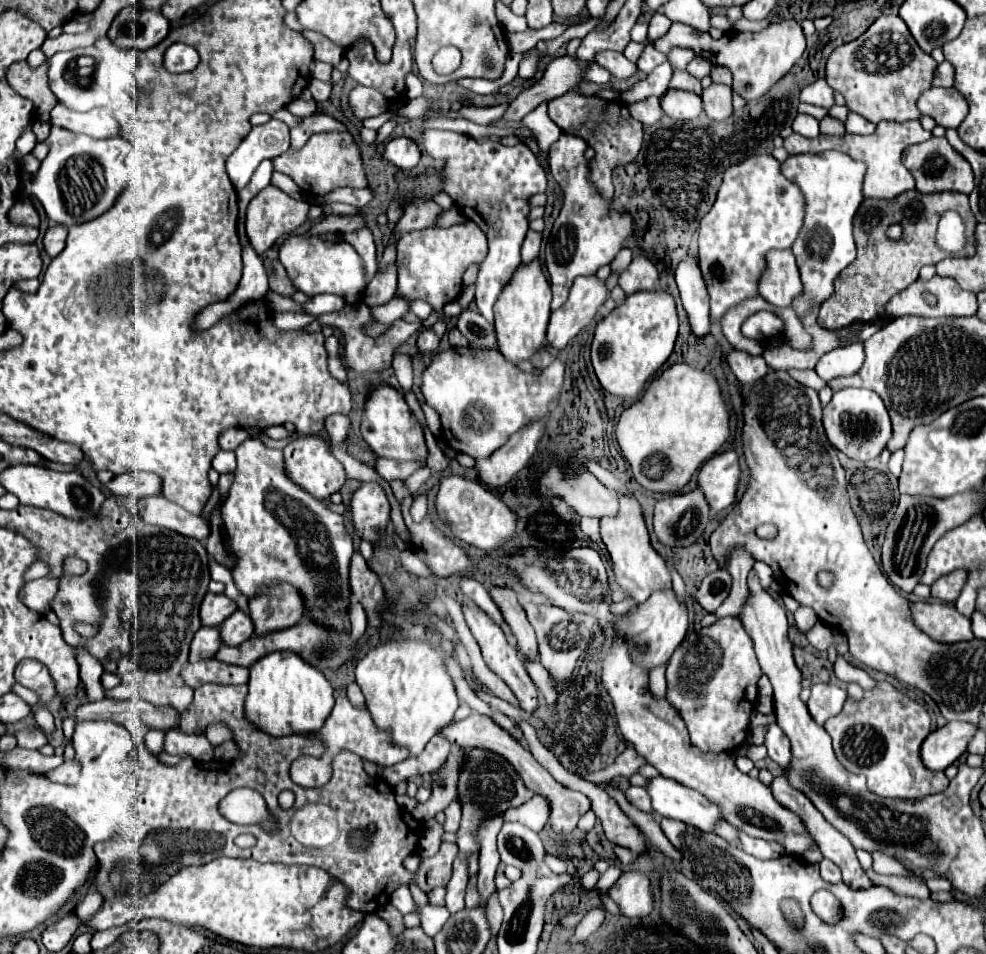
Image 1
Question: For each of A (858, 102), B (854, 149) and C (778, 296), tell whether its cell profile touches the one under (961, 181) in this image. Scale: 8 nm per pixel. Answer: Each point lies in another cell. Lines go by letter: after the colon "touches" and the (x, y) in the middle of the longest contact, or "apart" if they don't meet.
A: apart
B: touches (905, 165)
C: apart

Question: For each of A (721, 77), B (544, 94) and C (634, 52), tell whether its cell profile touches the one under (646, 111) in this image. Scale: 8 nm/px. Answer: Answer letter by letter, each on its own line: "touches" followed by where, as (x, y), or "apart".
A: apart
B: apart
C: apart

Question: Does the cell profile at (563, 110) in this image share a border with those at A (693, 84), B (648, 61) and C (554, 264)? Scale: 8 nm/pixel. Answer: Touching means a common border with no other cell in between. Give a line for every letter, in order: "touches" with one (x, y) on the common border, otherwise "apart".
A: apart
B: apart
C: touches (594, 186)

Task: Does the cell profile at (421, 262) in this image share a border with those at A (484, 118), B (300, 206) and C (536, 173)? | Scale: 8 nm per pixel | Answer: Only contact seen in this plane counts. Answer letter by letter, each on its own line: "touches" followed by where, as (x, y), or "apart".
A: apart
B: apart
C: touches (484, 233)

